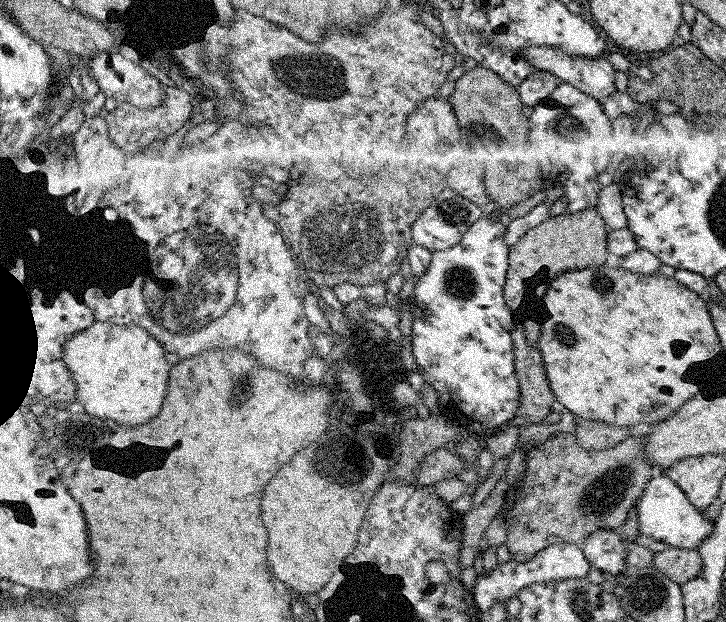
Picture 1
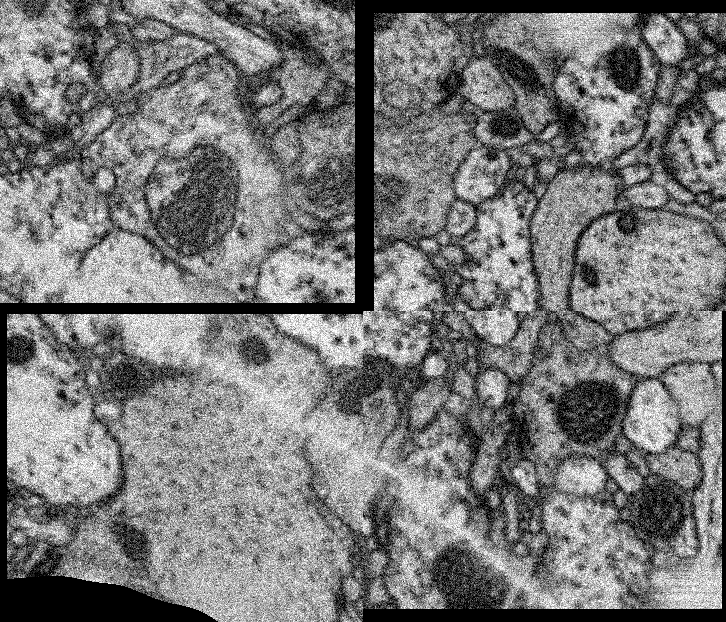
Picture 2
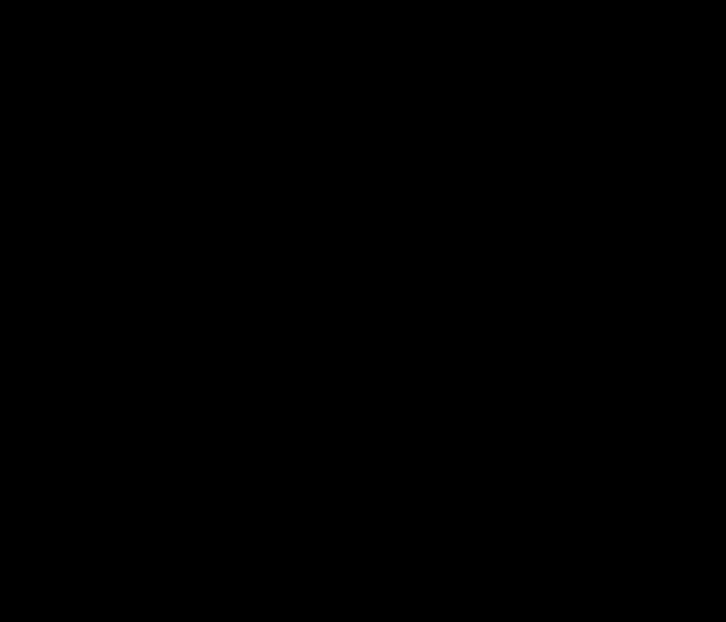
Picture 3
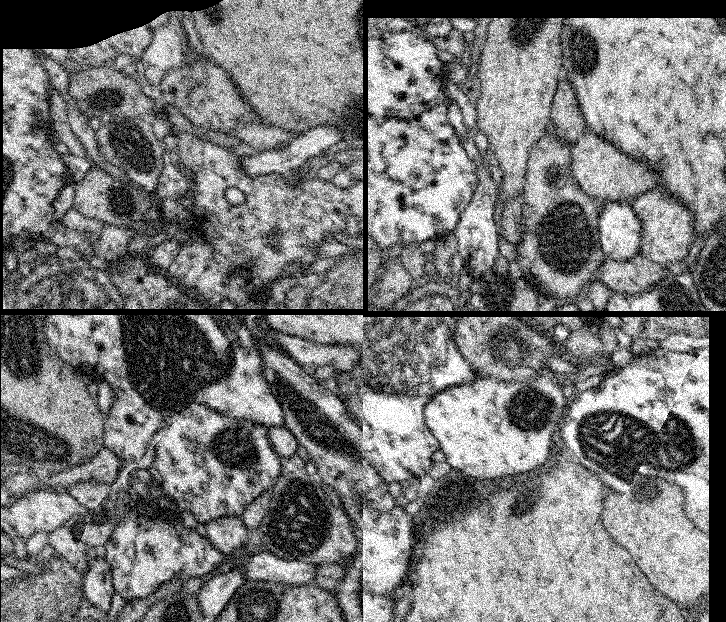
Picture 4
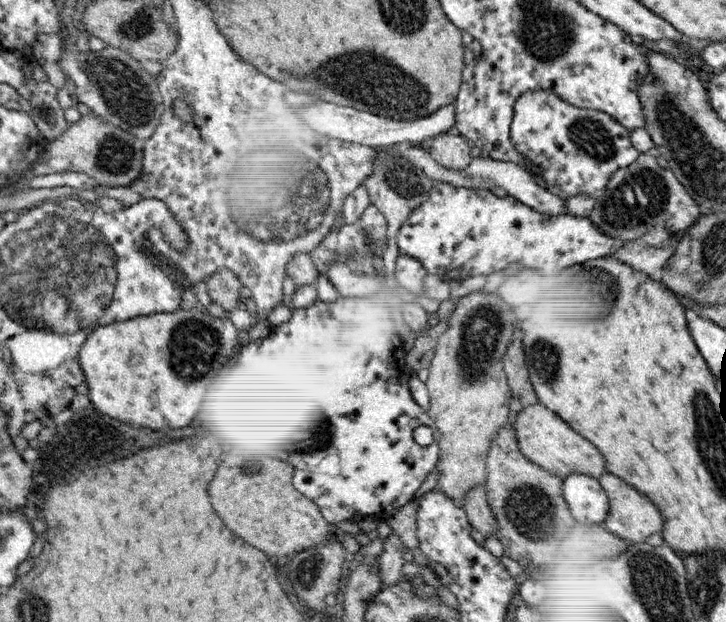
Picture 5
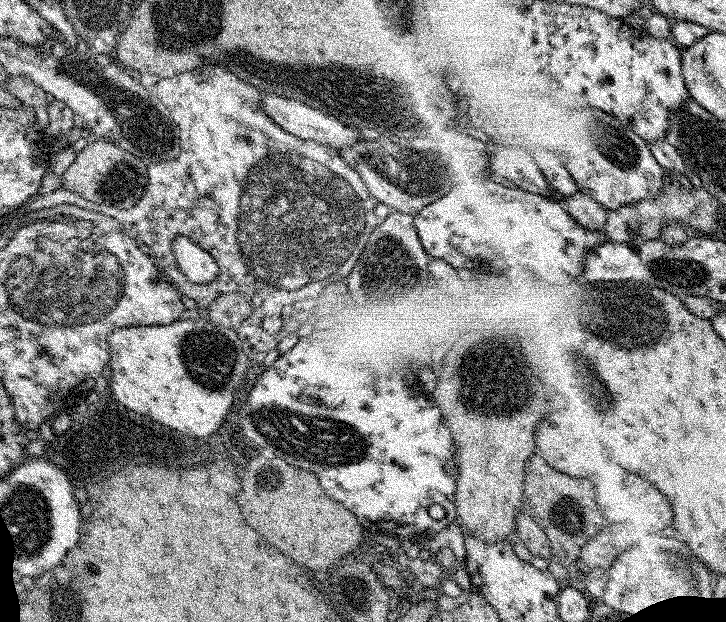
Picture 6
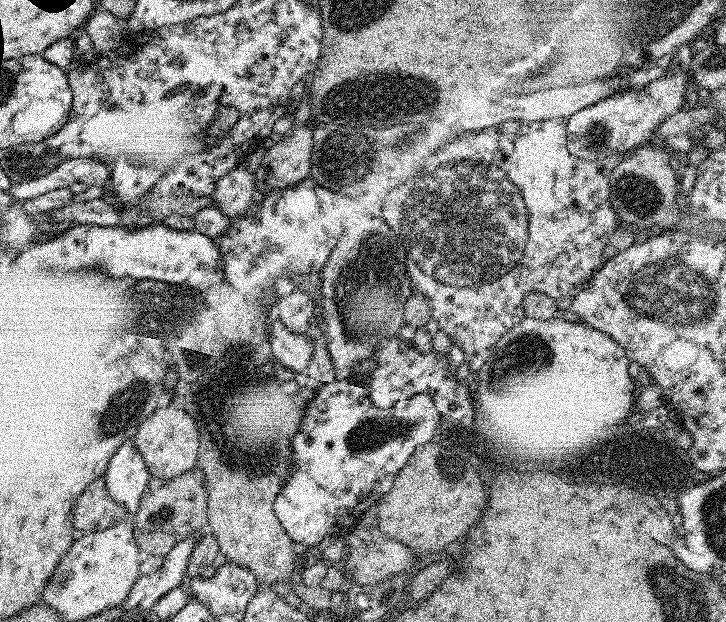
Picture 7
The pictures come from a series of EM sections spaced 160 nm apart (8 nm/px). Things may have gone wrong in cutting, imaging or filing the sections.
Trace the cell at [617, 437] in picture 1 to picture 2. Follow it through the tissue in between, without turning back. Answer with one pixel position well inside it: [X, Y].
[588, 335]

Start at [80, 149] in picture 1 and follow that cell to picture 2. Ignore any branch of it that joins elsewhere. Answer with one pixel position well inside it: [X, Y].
[121, 70]

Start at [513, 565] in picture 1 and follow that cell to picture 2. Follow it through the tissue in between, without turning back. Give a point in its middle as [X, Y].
[583, 475]

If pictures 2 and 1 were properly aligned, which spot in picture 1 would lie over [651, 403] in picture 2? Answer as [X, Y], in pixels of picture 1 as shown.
[647, 500]

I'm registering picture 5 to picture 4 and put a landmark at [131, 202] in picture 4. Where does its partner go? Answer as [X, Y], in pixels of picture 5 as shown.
[129, 150]

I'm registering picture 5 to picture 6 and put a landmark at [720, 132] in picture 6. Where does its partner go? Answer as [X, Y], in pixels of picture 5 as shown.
[710, 135]

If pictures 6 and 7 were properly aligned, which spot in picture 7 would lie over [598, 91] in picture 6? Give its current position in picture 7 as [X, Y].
[150, 107]

